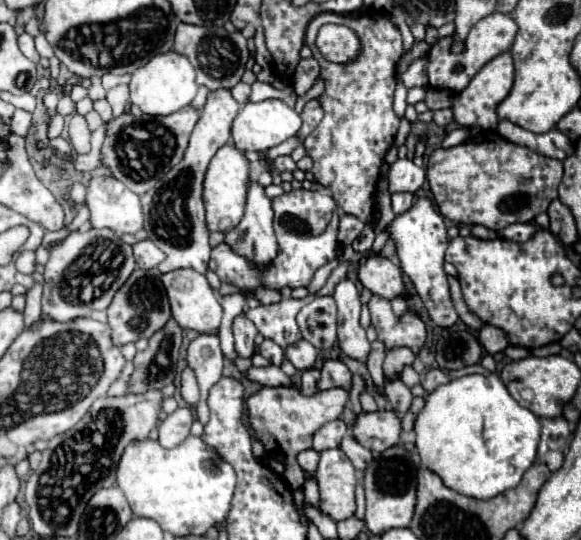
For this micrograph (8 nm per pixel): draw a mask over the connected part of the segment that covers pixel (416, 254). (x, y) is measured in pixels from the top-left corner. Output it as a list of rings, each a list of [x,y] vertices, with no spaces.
[[[417,198],[413,208],[407,210],[405,214],[397,216],[389,226],[387,226],[391,238],[397,244],[397,256],[401,262],[401,270],[411,278],[417,294],[421,296],[429,318],[443,328],[453,326],[459,316],[455,312],[451,294],[449,294],[449,284],[447,284],[447,274],[443,270],[443,256],[447,248],[447,228],[443,216],[433,208],[433,204],[427,198]]]

